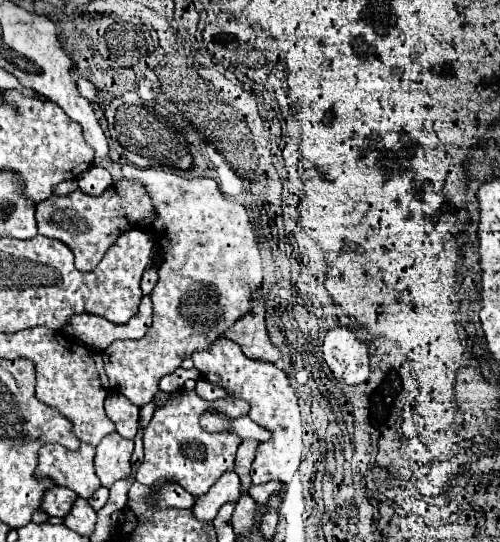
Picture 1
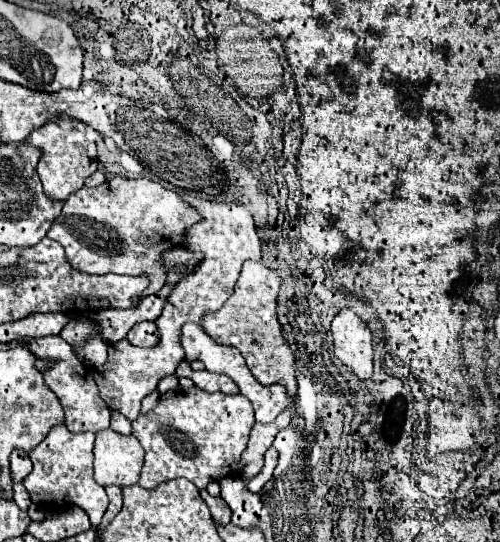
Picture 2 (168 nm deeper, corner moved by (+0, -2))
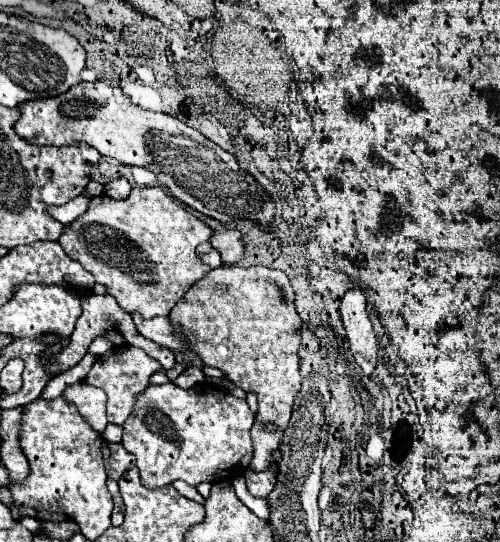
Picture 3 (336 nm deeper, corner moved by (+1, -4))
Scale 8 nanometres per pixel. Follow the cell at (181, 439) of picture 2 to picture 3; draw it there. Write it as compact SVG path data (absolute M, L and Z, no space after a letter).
M173 382L167 384L149 384L145 392L137 398L131 416L123 424L123 446L137 458L137 468L141 470L143 486L161 488L175 480L185 480L191 486L199 486L201 482L221 482L241 474L253 456L251 444L251 428L255 422L255 414L249 410L245 400L235 398L227 390L221 390L213 384L199 384L195 388L183 390Z

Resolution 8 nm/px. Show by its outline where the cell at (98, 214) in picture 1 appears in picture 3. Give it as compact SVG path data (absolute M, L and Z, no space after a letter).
M133 188L127 200L113 200L103 194L93 198L89 210L65 228L59 244L73 260L81 262L89 274L113 272L113 276L93 278L97 284L105 286L107 294L111 294L125 312L139 312L145 318L153 318L167 316L185 292L211 272L211 266L203 264L195 254L197 244L209 240L211 234L211 228L201 218L197 218L187 206L181 206L175 198L167 196L163 188Z

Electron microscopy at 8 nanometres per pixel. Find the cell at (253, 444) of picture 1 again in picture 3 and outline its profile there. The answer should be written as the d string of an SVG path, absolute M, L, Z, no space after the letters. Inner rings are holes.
M265 266L215 268L203 280L193 284L193 288L185 294L185 298L171 310L169 320L173 320L173 324L181 324L181 330L185 332L185 340L193 344L193 352L203 360L205 366L219 368L223 374L227 374L227 378L235 386L243 388L245 392L253 392L257 396L259 410L257 410L255 426L251 430L255 452L249 466L253 466L253 470L265 470L269 466L273 450L279 448L281 436L291 418L293 398L301 388L299 356L297 356L301 346L301 334L297 326L301 322L293 306L293 288L287 276L281 270L271 270ZM271 422L277 424L281 432L267 432L265 426Z

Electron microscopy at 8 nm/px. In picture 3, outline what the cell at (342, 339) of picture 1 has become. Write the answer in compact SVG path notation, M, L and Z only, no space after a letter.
M351 288L341 300L341 318L347 330L351 352L365 374L371 374L377 364L377 338L365 310L367 300L361 288Z

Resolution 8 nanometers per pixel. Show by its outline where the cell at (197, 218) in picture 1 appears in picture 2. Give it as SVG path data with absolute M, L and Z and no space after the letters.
M180 192L180 198L194 206L198 214L202 214L202 222L196 222L190 230L186 230L186 250L202 252L204 258L194 266L194 272L182 276L170 296L166 298L166 306L156 320L160 342L152 348L139 348L123 339L118 344L108 346L108 360L96 372L96 384L100 388L100 396L108 404L110 410L122 412L128 420L136 420L140 412L140 402L156 390L158 382L166 376L172 376L180 362L184 362L184 350L180 344L180 332L186 322L202 324L206 314L218 312L222 304L232 296L236 286L240 268L246 260L260 262L260 238L256 234L256 226L252 214L236 202L214 202L192 196L190 192Z

